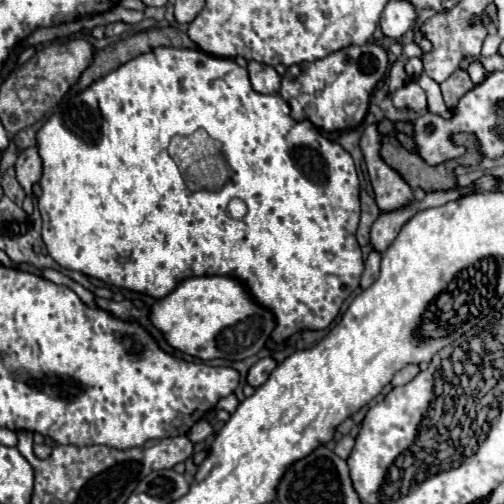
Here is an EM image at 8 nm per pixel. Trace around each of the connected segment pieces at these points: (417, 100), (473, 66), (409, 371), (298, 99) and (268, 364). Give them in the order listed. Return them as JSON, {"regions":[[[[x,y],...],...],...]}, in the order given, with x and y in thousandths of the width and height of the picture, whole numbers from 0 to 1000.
{"regions":[[[[806,167],[782,183],[778,206],[790,218],[817,218],[817,222],[845,222],[845,187],[825,167]]],[[[948,119],[933,123],[933,131],[929,131],[929,139],[925,139],[925,143],[933,147],[933,159],[940,163],[940,171],[948,171],[948,167],[968,151],[968,143],[960,139],[960,131],[956,131]]],[[[813,722],[810,730],[798,730],[798,734],[778,750],[778,766],[802,766],[802,762],[810,762],[829,738],[833,738],[833,730],[829,730],[825,722]]],[[[742,83],[683,95],[627,123],[599,123],[571,135],[560,155],[556,190],[575,210],[583,238],[611,238],[643,262],[698,258],[726,230],[734,187],[770,143],[766,99]]],[[[520,710],[520,714],[512,714],[500,730],[496,730],[496,738],[492,738],[492,762],[496,766],[516,766],[516,762],[524,762],[528,754],[532,754],[532,746],[536,746],[536,738],[548,730],[548,714],[544,710]]]]}

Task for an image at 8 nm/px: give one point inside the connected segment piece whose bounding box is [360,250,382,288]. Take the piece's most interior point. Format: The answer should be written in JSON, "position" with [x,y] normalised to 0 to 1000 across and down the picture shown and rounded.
{"position":[738,526]}

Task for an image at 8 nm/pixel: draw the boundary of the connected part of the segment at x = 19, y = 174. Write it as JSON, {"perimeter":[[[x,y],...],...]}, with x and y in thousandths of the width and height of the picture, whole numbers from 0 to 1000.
{"perimeter":[[[56,294],[48,298],[32,325],[28,325],[28,337],[32,337],[32,357],[36,365],[52,377],[52,381],[63,381],[63,369],[79,357],[83,349],[83,317],[75,310],[75,298],[71,294]]]}

